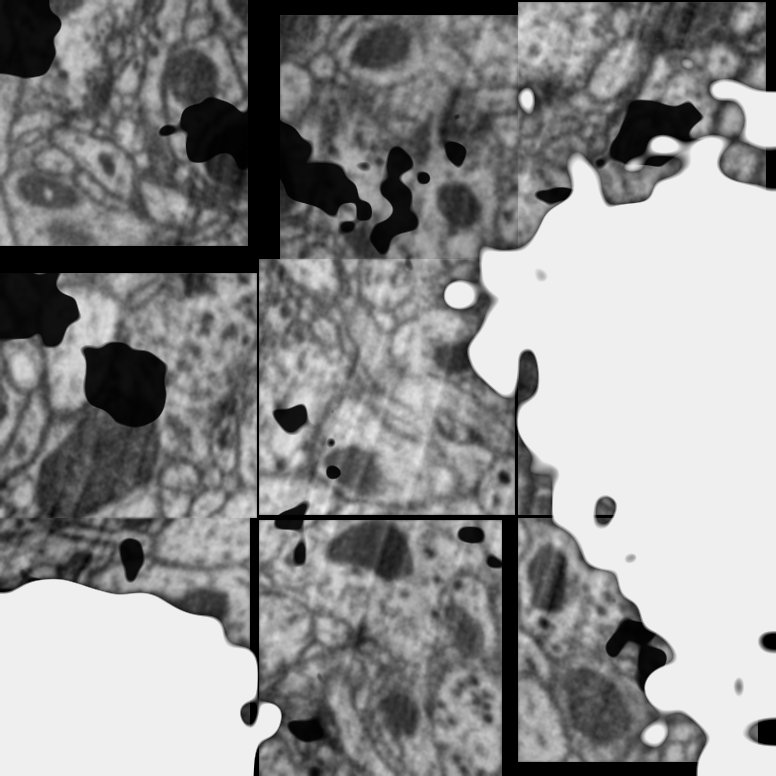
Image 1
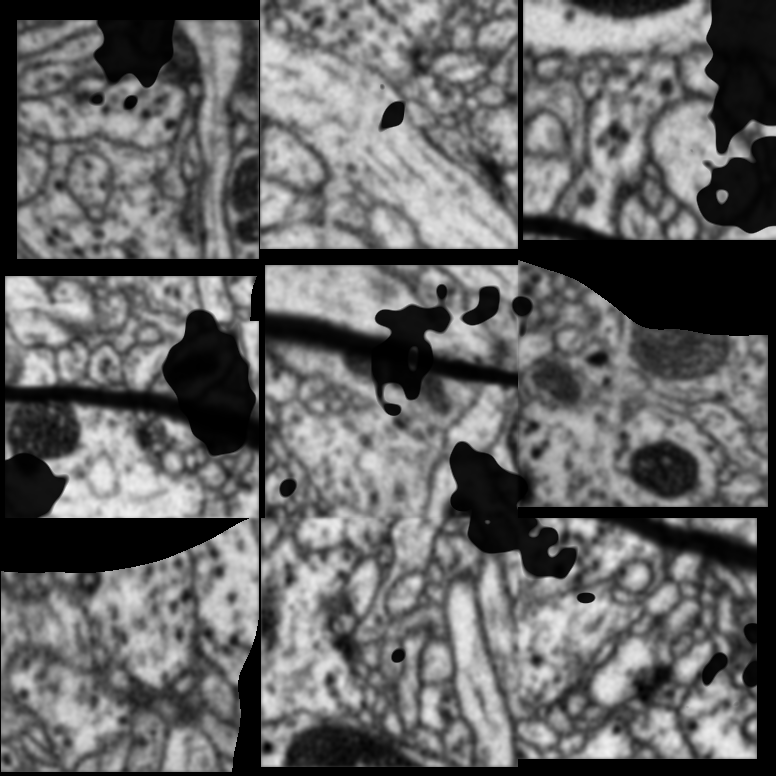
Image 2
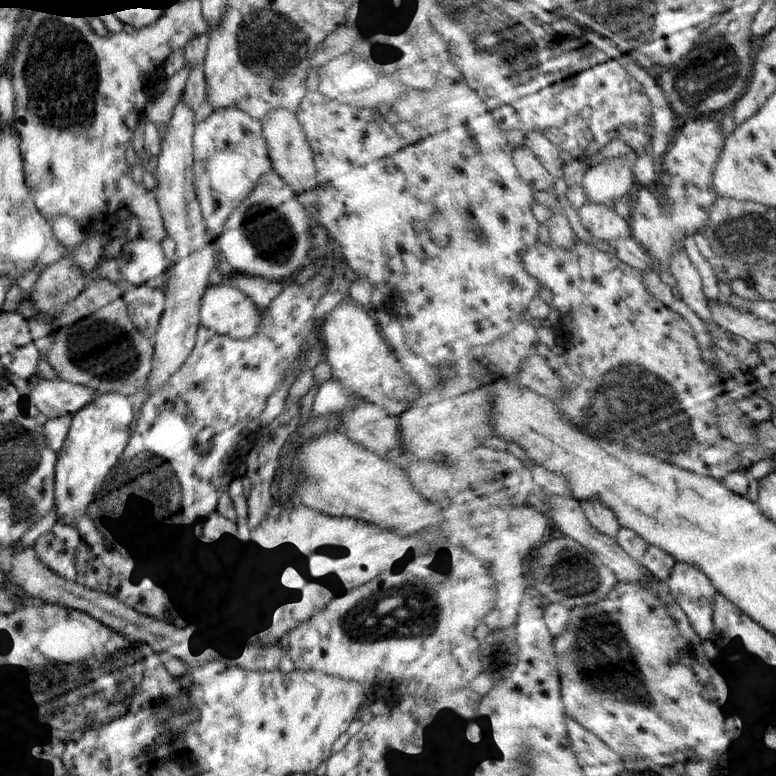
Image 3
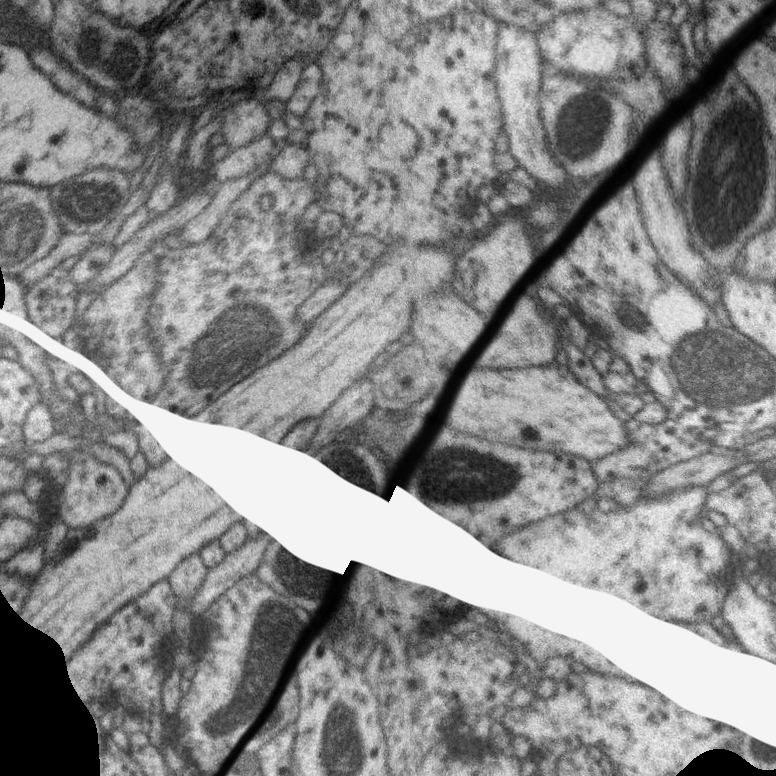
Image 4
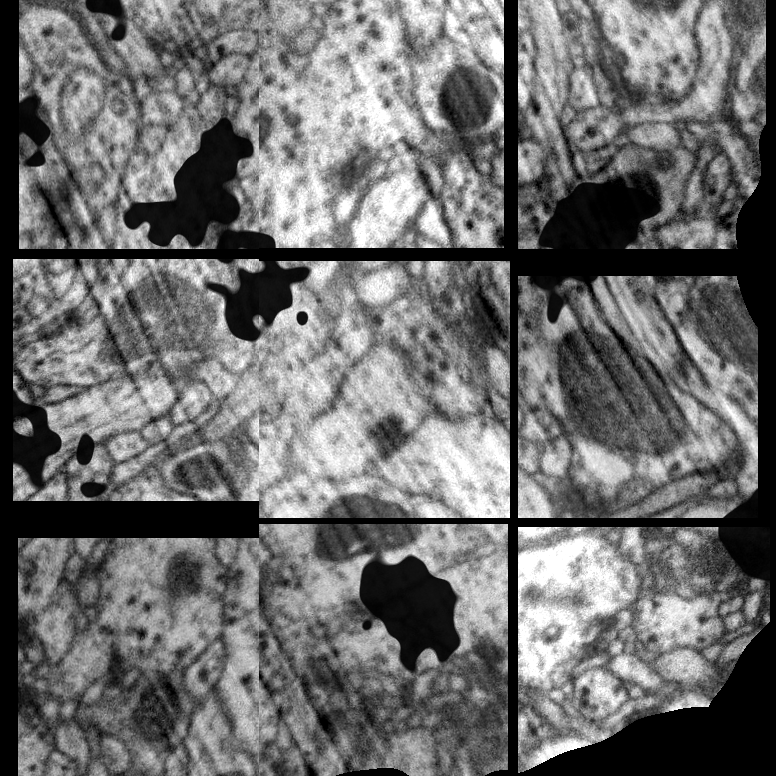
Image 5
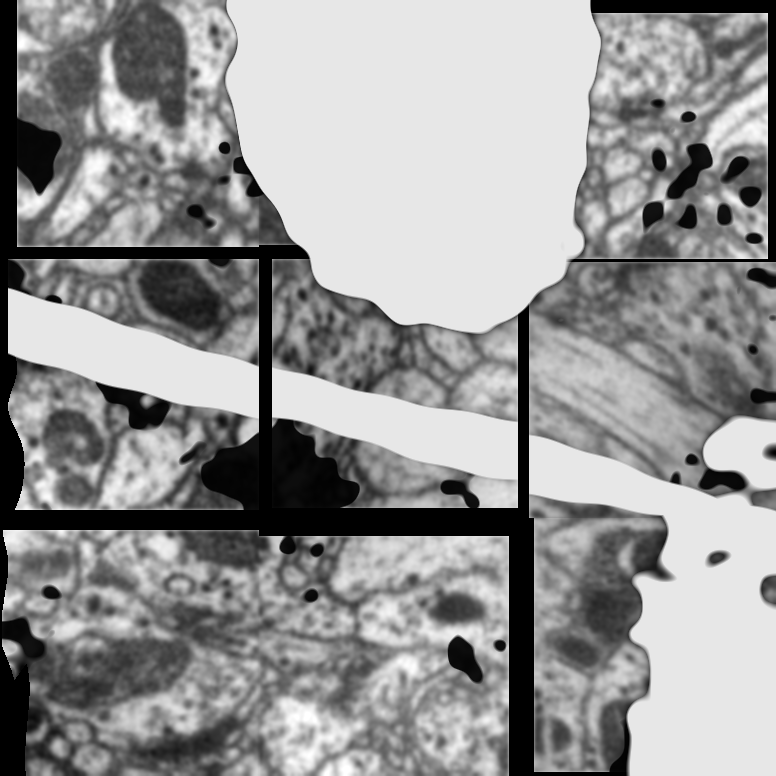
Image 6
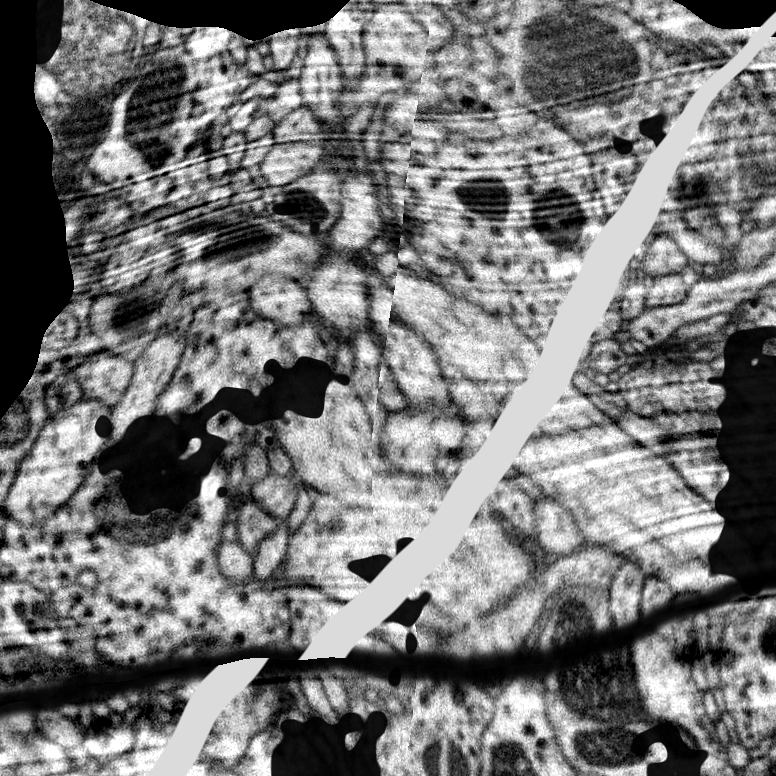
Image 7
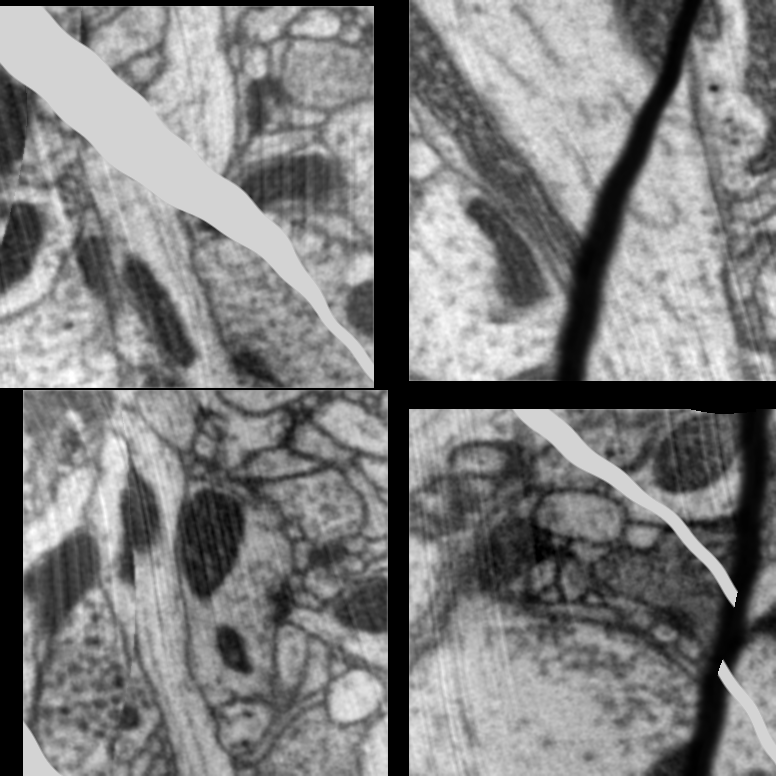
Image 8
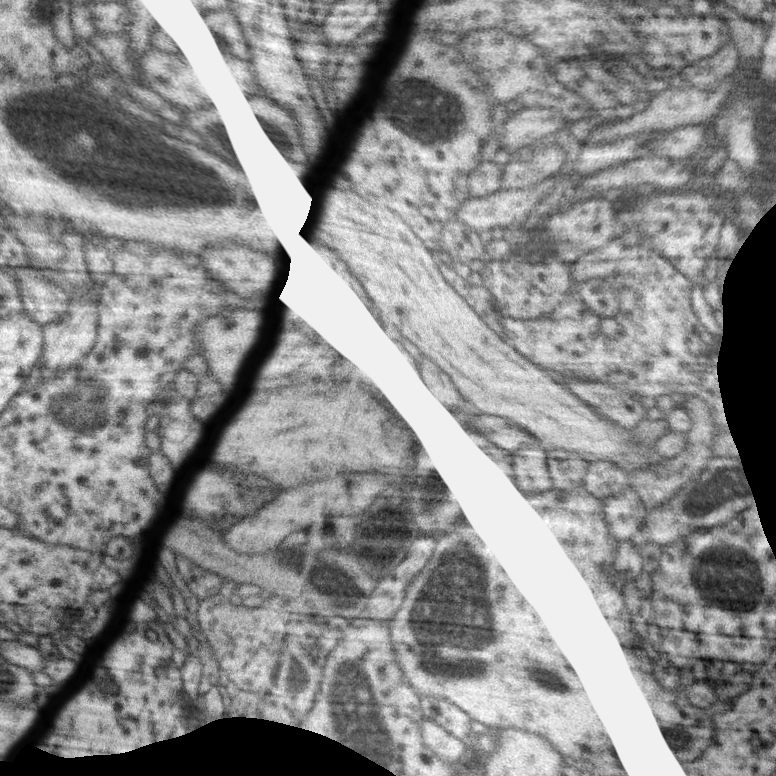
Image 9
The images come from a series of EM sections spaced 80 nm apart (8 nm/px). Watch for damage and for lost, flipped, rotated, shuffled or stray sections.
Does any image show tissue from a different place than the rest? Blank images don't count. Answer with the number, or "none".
8

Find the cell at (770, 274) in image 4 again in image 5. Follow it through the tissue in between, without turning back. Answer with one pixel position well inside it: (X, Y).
(684, 238)

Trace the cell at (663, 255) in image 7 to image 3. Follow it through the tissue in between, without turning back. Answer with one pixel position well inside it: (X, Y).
(602, 185)

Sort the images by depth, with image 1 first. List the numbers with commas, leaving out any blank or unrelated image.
1, 5, 3, 4, 6, 7, 9, 2

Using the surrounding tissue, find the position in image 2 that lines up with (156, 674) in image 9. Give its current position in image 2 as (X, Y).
(743, 738)

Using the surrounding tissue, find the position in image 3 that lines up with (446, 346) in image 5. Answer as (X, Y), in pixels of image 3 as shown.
(282, 457)

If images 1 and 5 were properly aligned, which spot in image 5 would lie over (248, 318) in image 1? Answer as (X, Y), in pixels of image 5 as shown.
(469, 233)

